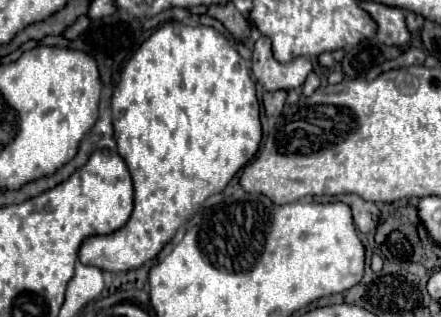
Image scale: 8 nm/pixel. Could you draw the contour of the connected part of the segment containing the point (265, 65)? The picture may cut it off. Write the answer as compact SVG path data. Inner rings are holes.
M261 36L255 42L253 48L253 74L269 92L275 90L293 90L299 88L307 74L313 70L313 64L309 58L295 58L287 64L281 64L273 58L271 52L271 40L267 36Z

